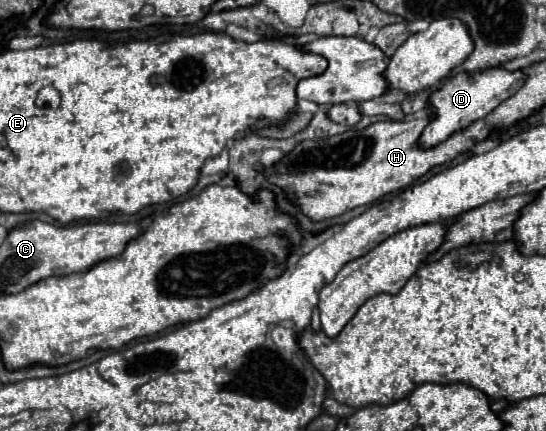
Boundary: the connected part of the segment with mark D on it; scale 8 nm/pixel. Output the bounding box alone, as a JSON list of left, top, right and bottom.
[420,67,524,147]

